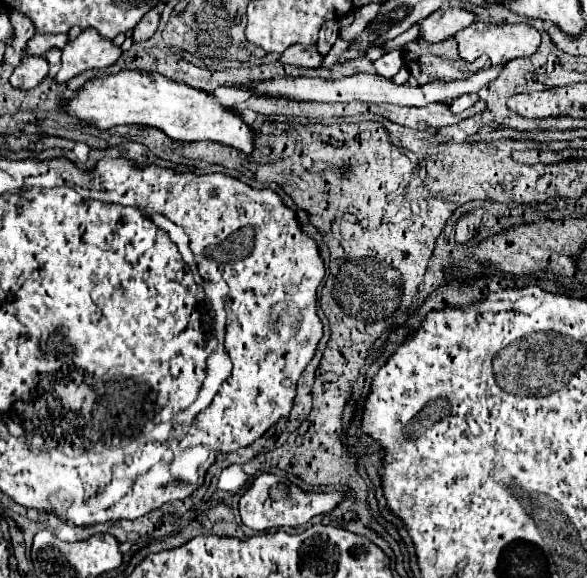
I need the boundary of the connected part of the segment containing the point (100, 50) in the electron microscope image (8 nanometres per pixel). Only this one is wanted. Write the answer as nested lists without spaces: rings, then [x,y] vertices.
[[[84,30],[76,40],[62,48],[60,70],[54,80],[62,84],[86,70],[108,68],[118,60],[120,54],[122,50],[114,46],[112,40],[102,38],[96,30]]]

